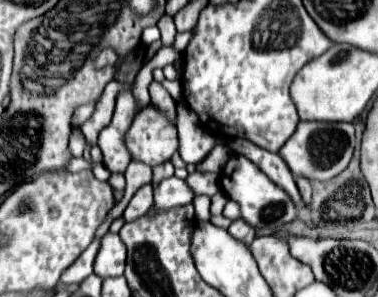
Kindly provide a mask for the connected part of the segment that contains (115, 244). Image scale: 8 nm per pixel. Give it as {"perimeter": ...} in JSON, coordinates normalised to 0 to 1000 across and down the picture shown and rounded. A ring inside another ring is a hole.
{"perimeter":[[[283,785],[267,805],[267,832],[251,865],[251,919],[272,939],[325,926],[331,865],[336,865],[336,838],[320,798],[310,785]]]}

